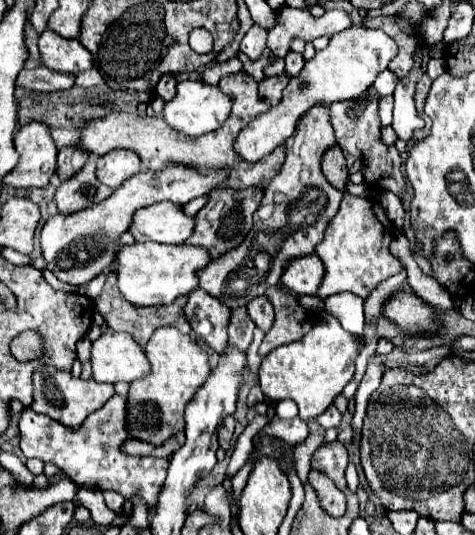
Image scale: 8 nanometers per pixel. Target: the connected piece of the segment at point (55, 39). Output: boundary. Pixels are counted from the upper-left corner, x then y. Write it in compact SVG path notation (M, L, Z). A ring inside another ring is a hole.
M49 28L39 36L39 52L41 62L57 72L79 74L93 66L93 56L79 40L67 40Z

